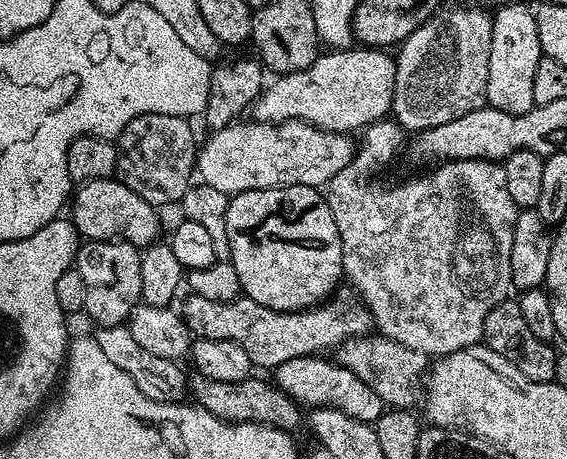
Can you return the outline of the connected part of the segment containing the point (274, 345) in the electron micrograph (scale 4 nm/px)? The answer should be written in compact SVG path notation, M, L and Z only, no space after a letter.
M344 284L331 296L324 299L318 306L311 306L308 310L271 310L254 300L243 296L232 302L219 302L218 300L205 300L203 296L189 293L184 302L182 317L189 331L196 338L206 340L232 340L234 344L242 344L246 348L246 356L250 356L253 367L268 366L278 367L293 360L294 357L310 357L312 355L323 355L326 351L335 351L336 347L351 338L363 338L373 329L372 314L368 311L368 305L360 298L360 293L353 290L351 285Z

